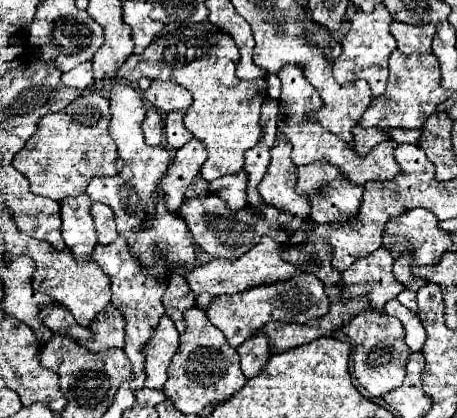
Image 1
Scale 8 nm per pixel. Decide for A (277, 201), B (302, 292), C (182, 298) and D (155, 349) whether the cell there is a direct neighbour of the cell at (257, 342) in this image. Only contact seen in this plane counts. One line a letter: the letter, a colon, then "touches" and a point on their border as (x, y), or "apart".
A: apart
B: touches (247, 338)
C: apart
D: apart

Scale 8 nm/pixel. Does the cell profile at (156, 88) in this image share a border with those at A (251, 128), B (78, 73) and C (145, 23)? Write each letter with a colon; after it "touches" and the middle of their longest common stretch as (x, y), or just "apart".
A: touches (180, 85)
B: apart
C: apart

